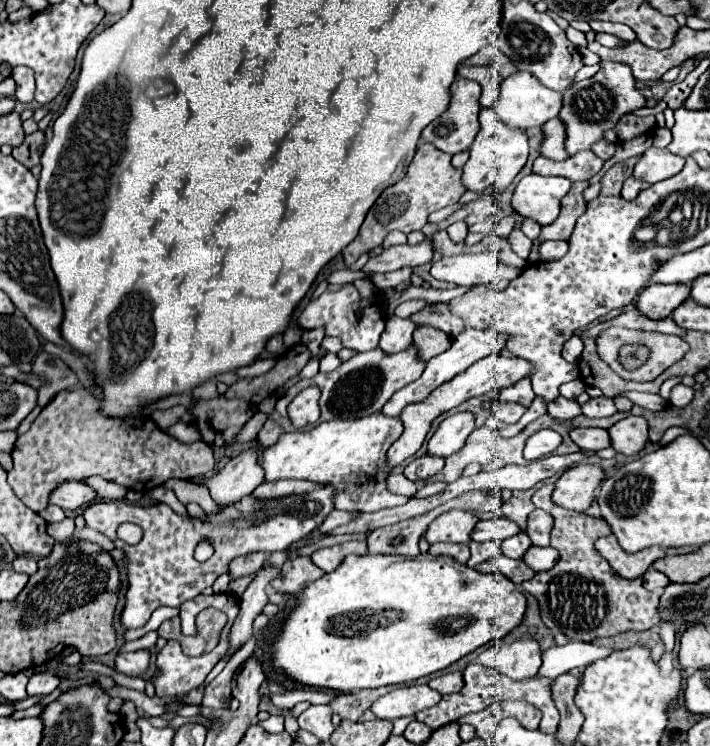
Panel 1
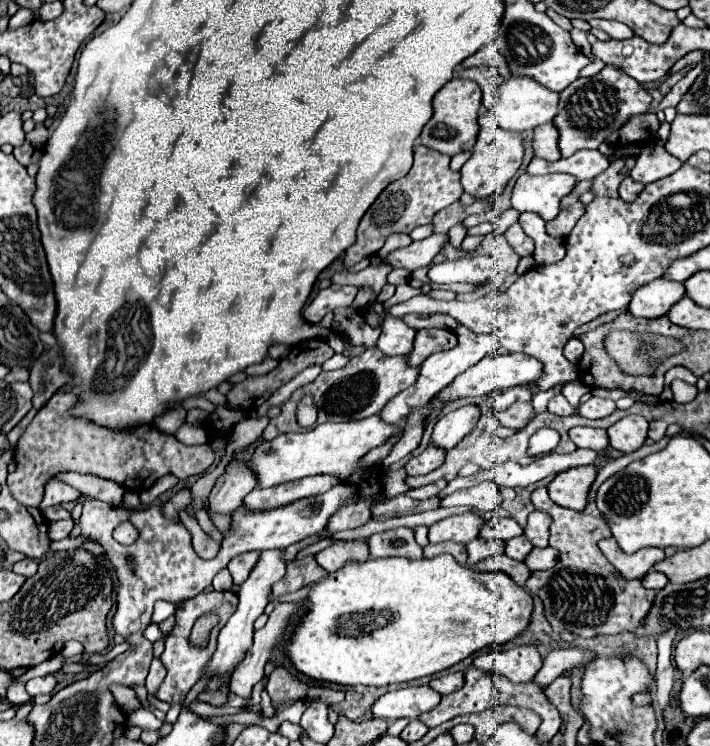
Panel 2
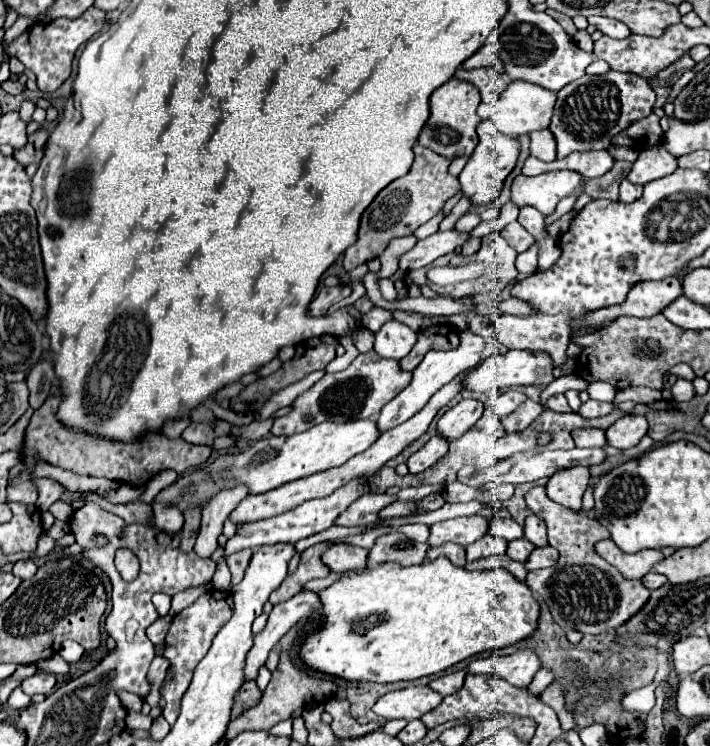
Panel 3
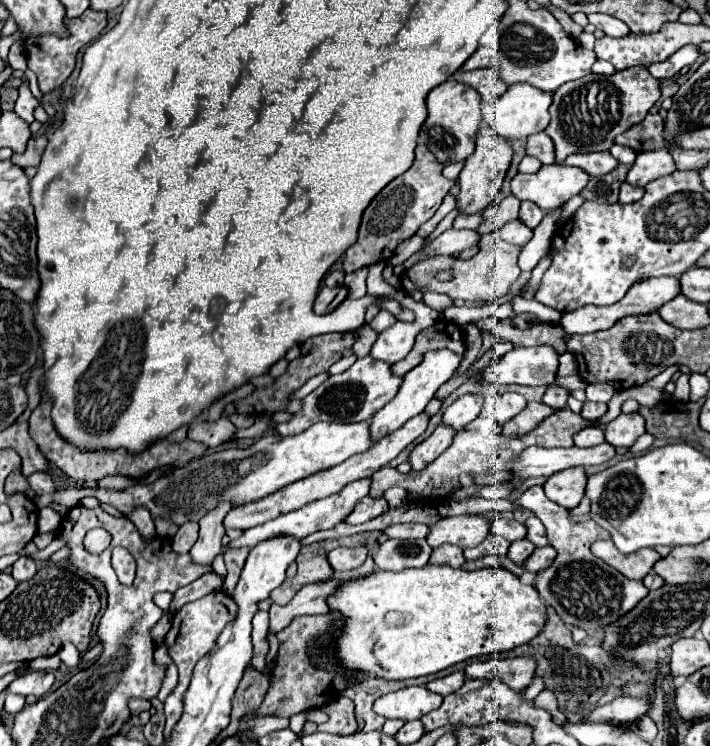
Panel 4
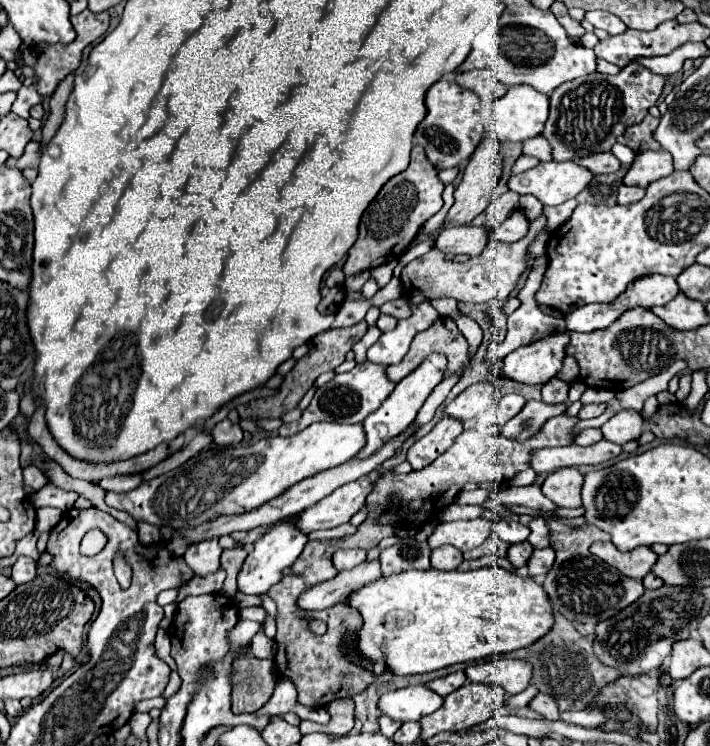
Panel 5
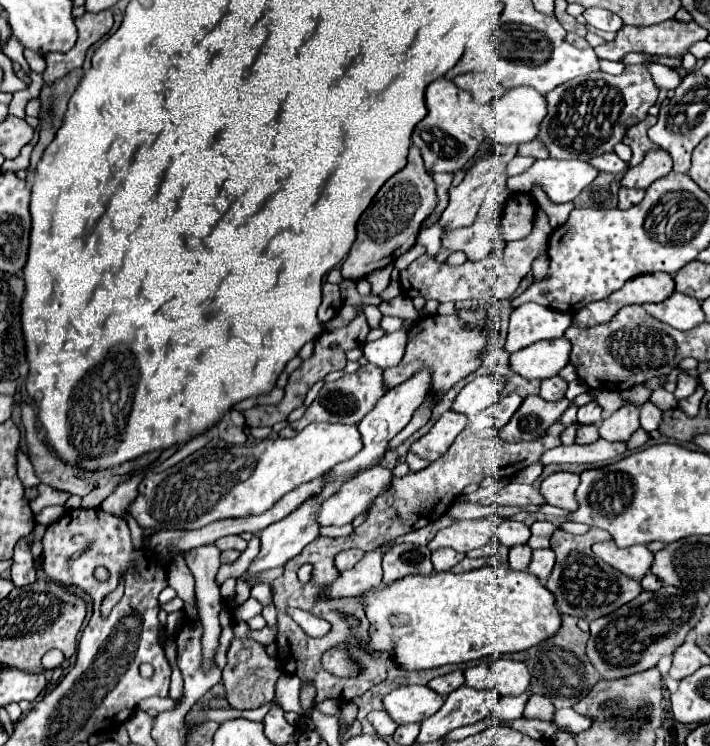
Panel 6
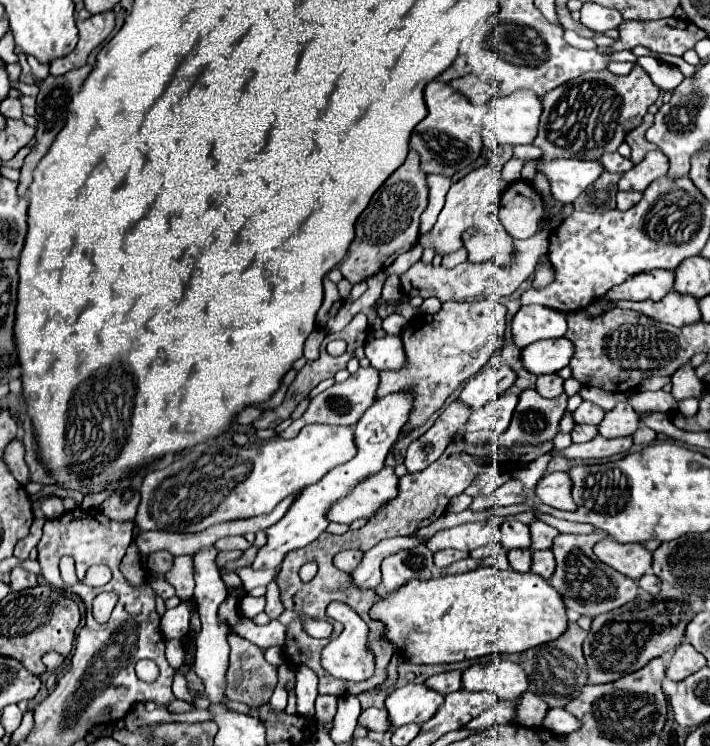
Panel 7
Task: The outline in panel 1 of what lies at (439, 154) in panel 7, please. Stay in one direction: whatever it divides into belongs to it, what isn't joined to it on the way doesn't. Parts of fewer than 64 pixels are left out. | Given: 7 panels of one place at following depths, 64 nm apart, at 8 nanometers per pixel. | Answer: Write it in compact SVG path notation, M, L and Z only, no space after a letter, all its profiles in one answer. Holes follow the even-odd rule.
M456 78L454 84L450 86L450 104L446 108L444 114L440 114L436 120L432 120L424 130L422 130L422 140L434 144L438 150L446 152L446 154L456 154L456 152L464 152L470 148L470 144L474 142L476 134L478 134L478 112L480 112L480 86L472 80L466 78Z

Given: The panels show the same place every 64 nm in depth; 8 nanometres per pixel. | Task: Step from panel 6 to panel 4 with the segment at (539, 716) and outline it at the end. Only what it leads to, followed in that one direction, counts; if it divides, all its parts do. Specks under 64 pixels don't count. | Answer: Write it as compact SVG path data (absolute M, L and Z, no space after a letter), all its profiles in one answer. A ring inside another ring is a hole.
M542 690L542 692L534 698L534 704L536 704L536 708L542 708L542 710L550 712L550 716L552 716L552 720L556 720L556 724L566 722L566 716L558 710L556 696L554 696L550 690Z

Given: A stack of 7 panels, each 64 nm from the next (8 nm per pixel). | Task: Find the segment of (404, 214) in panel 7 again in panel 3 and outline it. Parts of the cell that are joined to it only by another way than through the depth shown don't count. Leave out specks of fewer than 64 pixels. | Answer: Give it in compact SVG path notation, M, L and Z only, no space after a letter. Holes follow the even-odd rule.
M414 146L416 160L410 168L410 172L394 182L390 182L368 206L368 210L362 214L360 230L358 230L358 240L344 252L344 268L346 272L354 270L356 266L370 262L372 258L378 258L390 240L398 236L408 236L414 234L418 226L428 222L444 204L450 196L454 196L460 190L458 178L448 174L448 164L450 160L444 160L444 156L438 156L436 152L424 148L424 146Z

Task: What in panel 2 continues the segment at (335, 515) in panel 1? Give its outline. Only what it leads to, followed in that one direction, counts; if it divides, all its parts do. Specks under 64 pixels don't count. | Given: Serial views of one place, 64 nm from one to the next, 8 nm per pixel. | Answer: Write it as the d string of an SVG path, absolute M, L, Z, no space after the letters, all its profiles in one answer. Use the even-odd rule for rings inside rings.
M368 498L368 500L360 500L360 502L354 502L354 504L348 504L348 506L342 506L336 516L330 518L328 522L328 532L338 532L338 530L348 530L348 528L358 528L366 522L372 520L372 504L380 502L384 498Z

